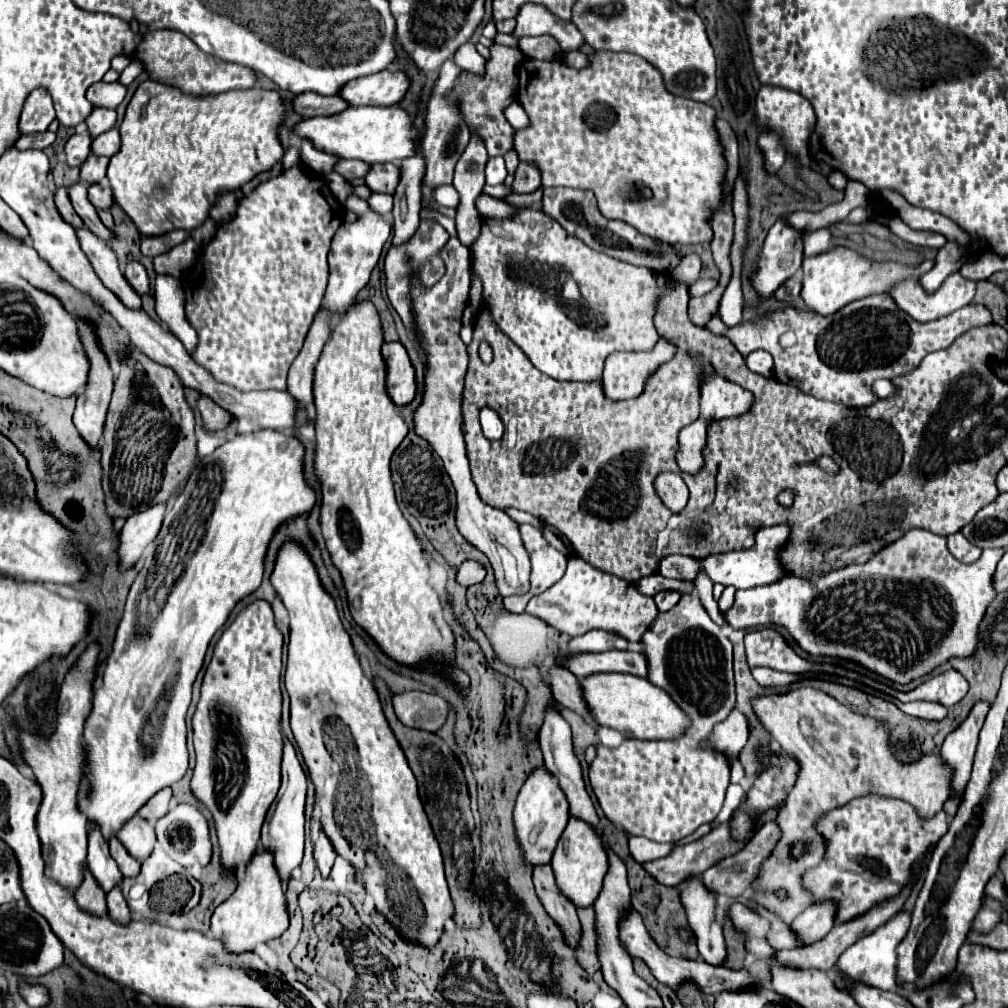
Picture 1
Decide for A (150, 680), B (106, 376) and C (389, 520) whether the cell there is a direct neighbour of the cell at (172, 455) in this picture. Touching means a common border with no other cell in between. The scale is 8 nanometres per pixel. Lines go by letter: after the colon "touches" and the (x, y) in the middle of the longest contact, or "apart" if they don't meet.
A: touches (190, 474)
B: touches (107, 409)
C: apart

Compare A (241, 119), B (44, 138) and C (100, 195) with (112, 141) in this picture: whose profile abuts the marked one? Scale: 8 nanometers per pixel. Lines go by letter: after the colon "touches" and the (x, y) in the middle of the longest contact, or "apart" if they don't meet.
A: touches (119, 143)
B: apart
C: apart

